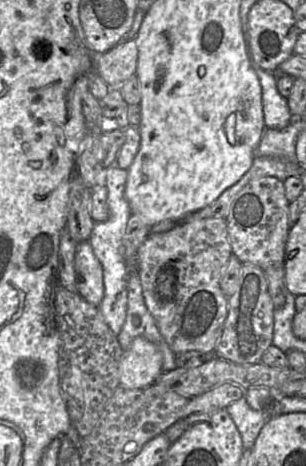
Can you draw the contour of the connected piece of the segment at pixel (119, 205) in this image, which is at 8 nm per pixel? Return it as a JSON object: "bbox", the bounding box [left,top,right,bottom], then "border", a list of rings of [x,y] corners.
{"bbox":[88,165,132,335],"border":[[[112,165],[108,167],[105,186],[108,189],[107,203],[109,217],[103,222],[94,222],[93,230],[88,239],[103,269],[104,296],[99,305],[99,310],[104,321],[115,335],[119,334],[125,322],[128,304],[128,276],[130,267],[123,257],[122,248],[122,238],[132,214],[125,196],[127,177],[128,170]]]}

